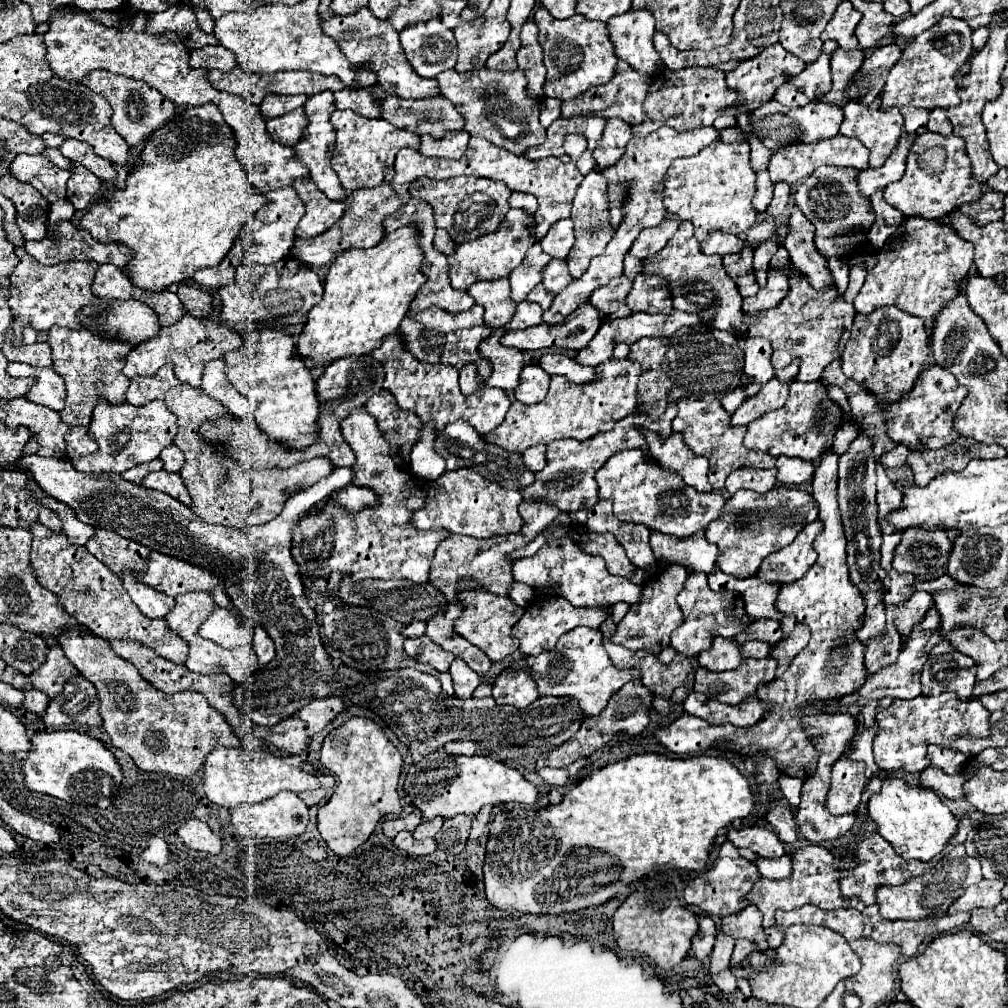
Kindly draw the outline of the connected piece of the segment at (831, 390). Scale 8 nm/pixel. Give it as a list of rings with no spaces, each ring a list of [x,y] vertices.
[[[828,386],[828,395],[842,407],[847,415],[850,415],[851,409],[847,402],[847,396],[841,388],[837,386]]]

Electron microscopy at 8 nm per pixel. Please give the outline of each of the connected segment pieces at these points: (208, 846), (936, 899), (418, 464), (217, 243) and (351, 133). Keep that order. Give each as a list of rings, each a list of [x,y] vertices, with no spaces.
[[[188,820],[178,828],[178,836],[182,842],[198,852],[208,854],[220,854],[222,852],[222,840],[200,820]]]
[[[954,846],[944,856],[944,860],[940,860],[934,866],[934,872],[930,868],[906,884],[878,888],[876,898],[878,898],[880,914],[888,920],[920,920],[920,918],[938,916],[938,914],[946,912],[962,896],[962,890],[966,890],[972,884],[978,884],[980,880],[982,880],[980,864],[966,854],[964,846]]]
[[[434,422],[424,424],[422,432],[420,432],[420,440],[414,444],[412,448],[412,472],[416,472],[418,478],[422,480],[436,480],[444,470],[446,464],[442,460],[440,454],[436,454],[434,450]]]
[[[214,104],[188,106],[152,134],[154,136],[146,140],[138,162],[128,174],[126,188],[108,190],[108,196],[84,214],[78,228],[90,232],[98,242],[128,246],[134,252],[124,268],[128,278],[138,288],[162,292],[170,284],[192,278],[198,268],[222,262],[242,230],[242,224],[266,204],[266,198],[250,186],[250,180],[246,180],[246,172],[242,172],[242,166],[234,156],[234,132],[224,124],[224,118]]]
[[[334,112],[330,118],[336,130],[336,146],[332,156],[332,168],[336,170],[340,184],[350,192],[364,186],[378,186],[384,180],[384,170],[394,166],[396,152],[402,148],[420,148],[420,136],[396,128],[394,124],[382,118],[364,118],[356,112]]]

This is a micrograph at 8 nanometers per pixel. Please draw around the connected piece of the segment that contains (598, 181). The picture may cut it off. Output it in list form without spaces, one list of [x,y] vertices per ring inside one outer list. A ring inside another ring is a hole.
[[[592,170],[592,172],[582,180],[582,184],[580,184],[576,196],[574,196],[572,216],[570,216],[570,218],[574,220],[576,242],[574,242],[574,246],[572,246],[572,250],[570,250],[568,258],[566,258],[566,264],[568,264],[568,270],[570,270],[572,278],[580,278],[580,276],[586,272],[590,260],[604,252],[606,244],[612,240],[612,236],[614,236],[614,232],[616,232],[616,228],[612,228],[612,224],[610,224],[606,188],[608,188],[606,178],[604,178],[600,172]]]

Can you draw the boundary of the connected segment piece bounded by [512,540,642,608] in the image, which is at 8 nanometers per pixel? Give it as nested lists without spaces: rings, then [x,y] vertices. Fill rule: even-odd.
[[[560,540],[558,544],[542,546],[534,556],[520,558],[512,565],[513,579],[534,588],[560,586],[562,594],[572,606],[612,606],[616,602],[638,604],[642,598],[642,586],[628,578],[614,576],[606,570],[606,562],[600,556],[586,556],[574,542]]]

